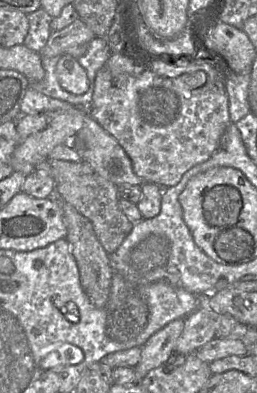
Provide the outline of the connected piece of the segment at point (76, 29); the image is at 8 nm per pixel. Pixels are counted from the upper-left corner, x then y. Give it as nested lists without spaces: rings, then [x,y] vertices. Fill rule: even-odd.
[[[76,19],[63,29],[52,31],[46,45],[39,51],[41,58],[51,58],[67,53],[67,49],[88,44],[96,35],[80,19]]]

